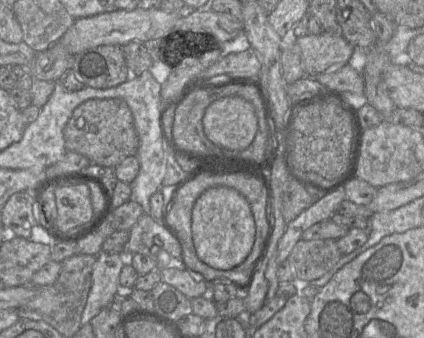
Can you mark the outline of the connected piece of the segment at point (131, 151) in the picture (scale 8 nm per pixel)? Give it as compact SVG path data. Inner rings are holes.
M120 98L89 99L76 107L63 129L66 151L87 157L92 164L114 168L129 156L136 156L139 137L132 112Z

